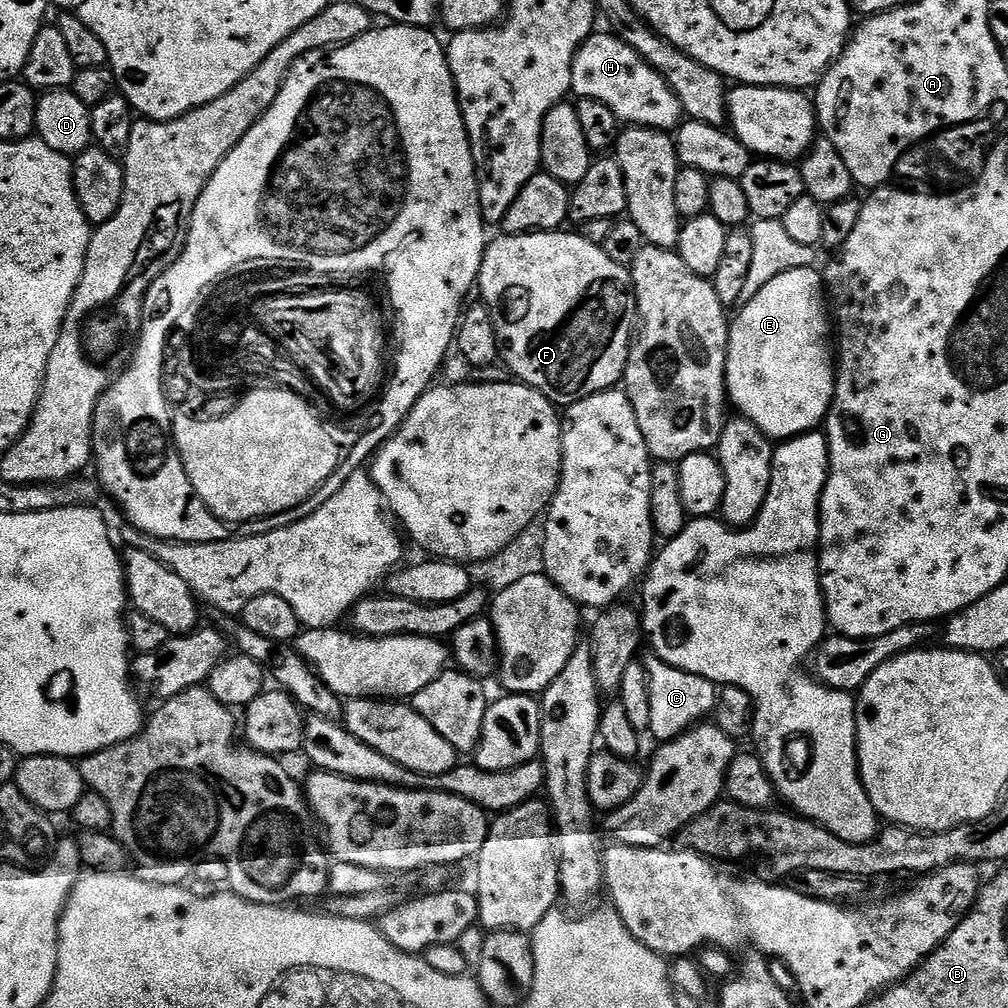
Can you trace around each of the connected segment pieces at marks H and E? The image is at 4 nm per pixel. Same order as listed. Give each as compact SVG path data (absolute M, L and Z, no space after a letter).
M593 34L577 50L573 59L574 92L577 97L597 100L610 106L624 126L672 130L681 123L682 109L676 92L637 52L615 34Z
M811 266L778 274L758 294L743 301L741 312L734 316L728 330L724 381L731 407L736 407L733 409L739 415L754 422L754 426L758 426L758 430L765 432L773 442L783 442L801 436L803 432L819 429L832 409L838 368L834 363L833 345L832 348L828 345L830 312L826 307L824 277L816 270Z

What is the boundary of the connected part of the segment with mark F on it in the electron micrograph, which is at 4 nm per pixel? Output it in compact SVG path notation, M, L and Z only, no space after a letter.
M557 230L555 232L523 232L520 236L509 236L500 234L496 241L489 243L484 249L482 266L480 267L480 279L478 281L479 299L485 308L488 309L488 315L494 322L496 337L500 343L499 359L503 367L509 373L512 372L517 381L527 384L529 388L538 390L551 402L557 406L567 406L578 402L582 398L590 398L590 394L605 392L607 388L617 387L623 381L624 367L628 361L628 349L634 339L634 325L637 323L636 315L636 293L632 286L631 271L625 265L613 262L603 247L594 242L590 242L584 235L576 236L569 230Z

